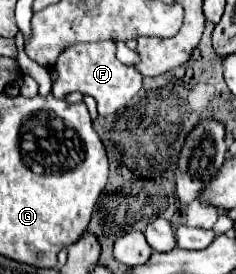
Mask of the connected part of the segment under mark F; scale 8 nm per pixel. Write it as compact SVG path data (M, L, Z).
M112 40L104 42L76 42L76 46L68 46L64 54L56 60L56 80L52 86L54 98L64 100L70 92L82 92L96 100L98 114L110 116L116 114L116 110L124 108L140 90L144 76L126 64L122 64L116 58L116 44Z

